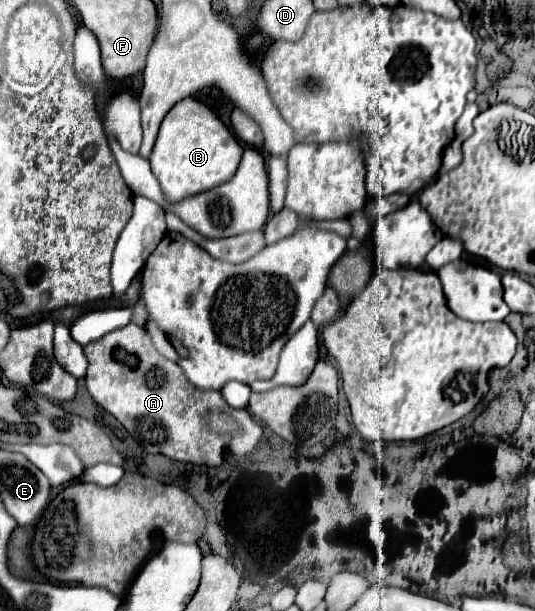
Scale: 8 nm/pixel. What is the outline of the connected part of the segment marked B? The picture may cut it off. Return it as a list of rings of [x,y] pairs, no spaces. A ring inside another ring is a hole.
[[[185,98],[165,116],[149,162],[165,192],[165,198],[169,202],[179,202],[191,194],[199,194],[229,182],[239,166],[241,154],[241,144],[233,138],[217,114],[199,100]]]

